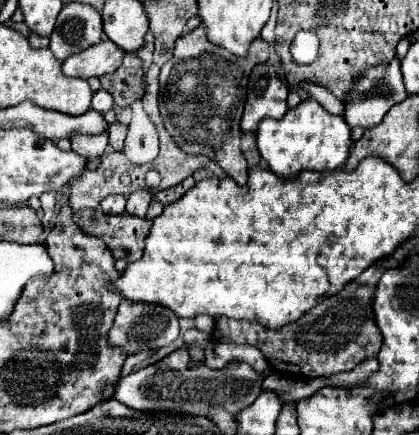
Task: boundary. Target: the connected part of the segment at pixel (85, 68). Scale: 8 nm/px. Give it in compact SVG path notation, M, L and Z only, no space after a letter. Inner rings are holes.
M103 39L101 43L67 57L61 67L63 73L69 77L81 77L81 79L101 77L105 73L113 73L113 69L121 65L123 55L125 51L121 51L113 41Z

